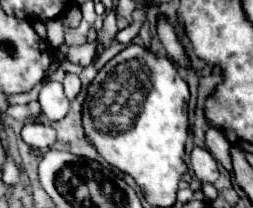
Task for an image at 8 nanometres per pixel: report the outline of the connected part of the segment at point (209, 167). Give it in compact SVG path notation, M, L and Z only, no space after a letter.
M193 148L189 154L189 166L193 168L197 180L201 184L213 184L219 178L217 162L205 148Z

